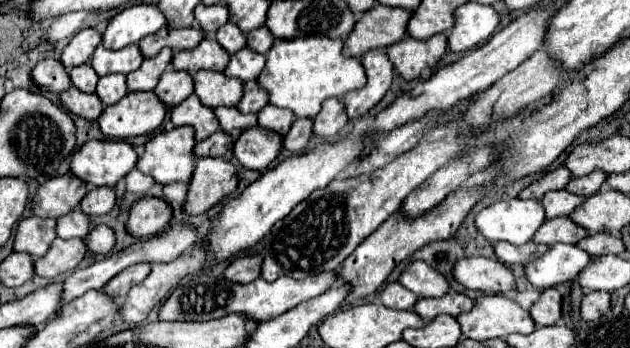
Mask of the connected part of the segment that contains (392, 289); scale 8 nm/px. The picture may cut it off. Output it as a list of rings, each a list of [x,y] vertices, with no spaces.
[[[398,282],[386,284],[380,290],[380,302],[386,308],[396,308],[396,310],[410,310],[414,306],[414,302],[418,300],[418,296],[410,290],[406,290],[404,286],[400,286]]]

